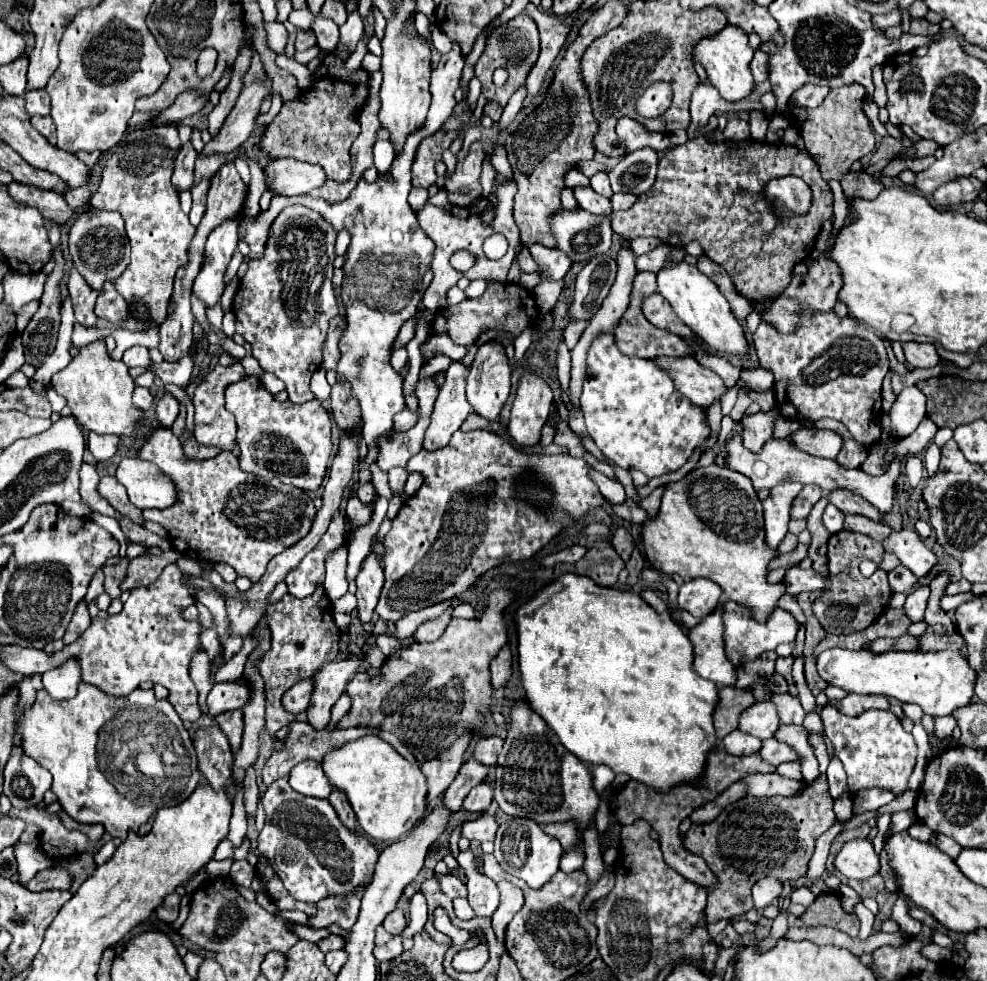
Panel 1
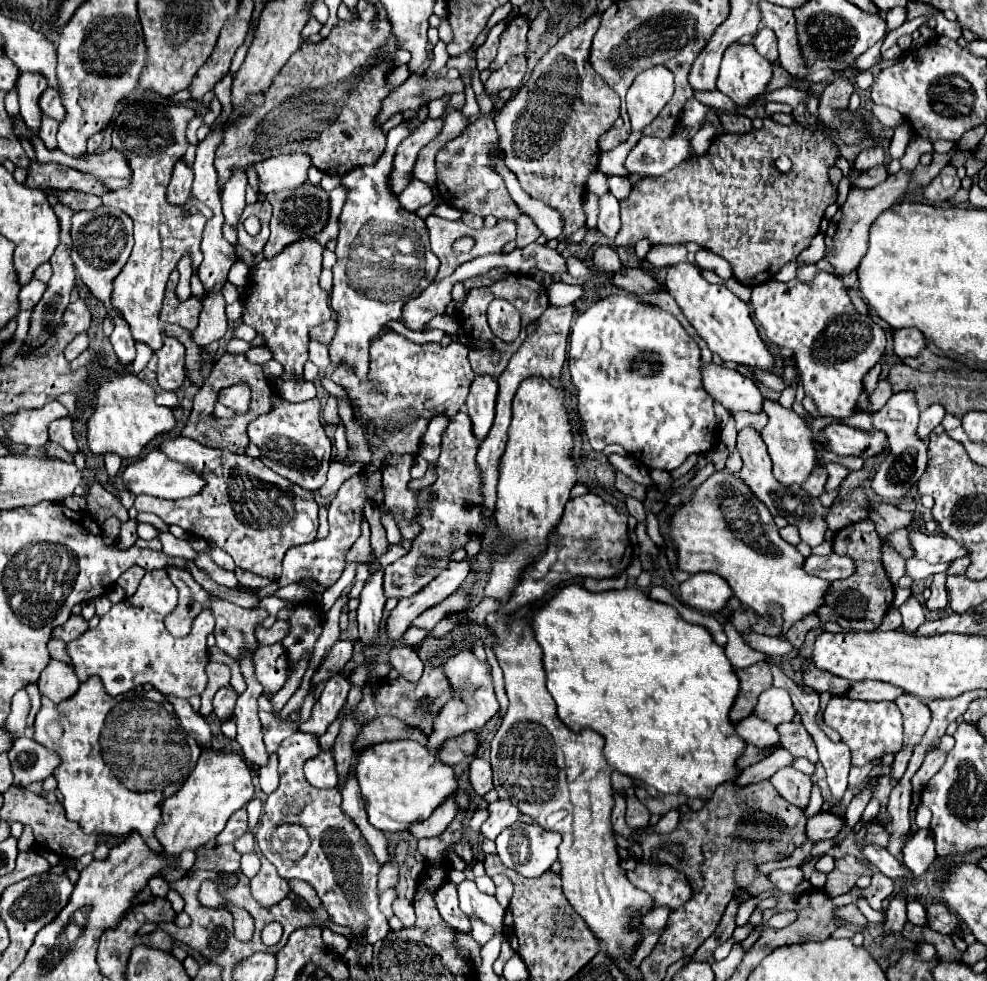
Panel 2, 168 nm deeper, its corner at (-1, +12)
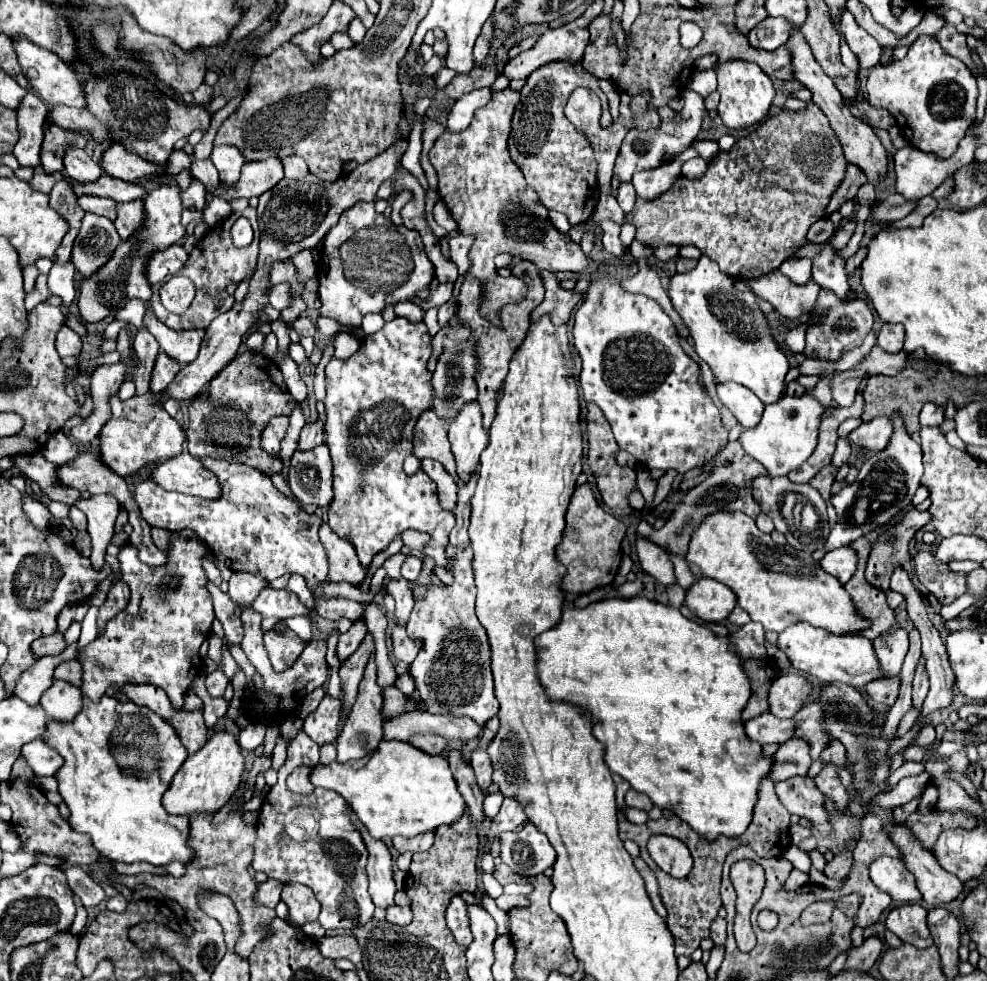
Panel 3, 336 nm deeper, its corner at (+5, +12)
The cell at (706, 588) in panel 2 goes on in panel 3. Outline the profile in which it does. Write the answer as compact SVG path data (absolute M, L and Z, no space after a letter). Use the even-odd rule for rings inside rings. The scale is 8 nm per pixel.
M699 578L685 594L687 608L703 622L725 622L737 600L735 594L721 582L711 578Z

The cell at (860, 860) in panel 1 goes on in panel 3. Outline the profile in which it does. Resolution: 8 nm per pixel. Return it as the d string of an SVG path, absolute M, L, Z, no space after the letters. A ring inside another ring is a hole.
M875 858L869 864L869 878L879 890L887 892L899 904L921 900L921 892L915 886L915 876L905 868L901 858Z

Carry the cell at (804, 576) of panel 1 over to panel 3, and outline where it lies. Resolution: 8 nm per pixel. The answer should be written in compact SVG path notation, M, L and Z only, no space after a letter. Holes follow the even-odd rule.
M849 546L837 548L827 552L819 564L825 572L833 574L841 584L847 584L857 570L857 552Z

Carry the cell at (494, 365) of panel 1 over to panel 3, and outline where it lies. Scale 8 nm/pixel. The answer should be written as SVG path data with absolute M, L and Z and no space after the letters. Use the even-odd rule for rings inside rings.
M477 402L467 404L461 414L449 424L449 442L459 470L457 486L467 484L467 480L471 480L471 476L479 468L481 452L489 444L489 436L483 430Z

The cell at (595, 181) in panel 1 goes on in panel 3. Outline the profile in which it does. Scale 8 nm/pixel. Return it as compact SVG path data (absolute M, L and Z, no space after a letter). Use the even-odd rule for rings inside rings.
M621 184L621 186L619 186L619 194L617 194L619 206L621 206L625 212L633 212L635 200L637 200L637 196L635 196L633 184Z

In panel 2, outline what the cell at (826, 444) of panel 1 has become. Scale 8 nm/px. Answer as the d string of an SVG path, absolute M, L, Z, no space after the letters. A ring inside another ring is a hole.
M837 422L825 426L823 434L829 440L829 444L825 444L825 446L839 456L855 454L861 458L869 458L869 456L883 452L885 442L887 442L885 432L879 432L875 428L863 432L863 430L855 430L851 426L837 424Z

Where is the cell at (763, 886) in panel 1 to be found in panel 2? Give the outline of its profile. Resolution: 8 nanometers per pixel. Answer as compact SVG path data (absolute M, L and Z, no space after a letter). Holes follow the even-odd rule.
M781 868L769 872L769 882L781 892L791 892L803 880L803 872L799 868Z

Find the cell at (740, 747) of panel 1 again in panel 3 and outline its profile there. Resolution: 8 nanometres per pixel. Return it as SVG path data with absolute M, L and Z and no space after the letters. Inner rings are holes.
M765 712L757 718L745 722L745 732L751 740L759 744L783 744L793 738L795 720L781 720L771 712Z

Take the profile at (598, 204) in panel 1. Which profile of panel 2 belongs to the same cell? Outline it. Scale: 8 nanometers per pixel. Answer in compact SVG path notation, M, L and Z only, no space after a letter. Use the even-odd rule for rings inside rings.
M605 192L599 196L599 222L597 228L609 238L613 240L615 234L619 232L619 202L611 192Z

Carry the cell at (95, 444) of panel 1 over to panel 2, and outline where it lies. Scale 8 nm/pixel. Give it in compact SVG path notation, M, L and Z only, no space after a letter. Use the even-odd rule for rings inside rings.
M107 452L105 454L105 466L107 466L109 476L117 476L119 468L121 468L121 456L115 452Z

